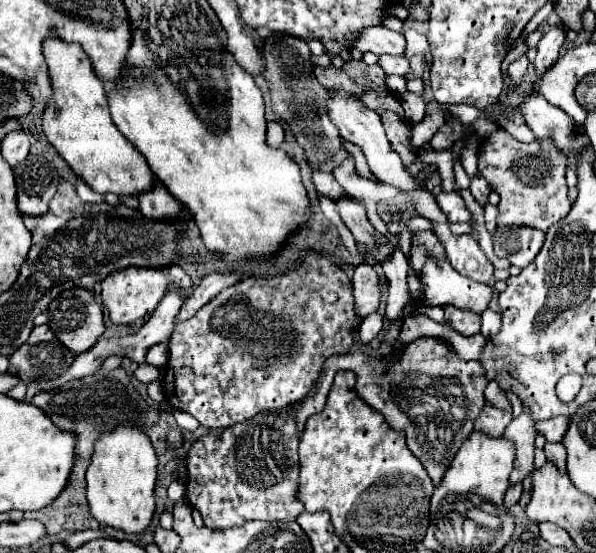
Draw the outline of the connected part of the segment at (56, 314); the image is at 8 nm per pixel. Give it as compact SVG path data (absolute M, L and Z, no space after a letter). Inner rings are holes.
M64 289L50 305L48 305L48 325L56 333L56 337L72 351L72 353L82 353L88 351L104 333L104 313L102 305L96 299L96 293L90 289Z

